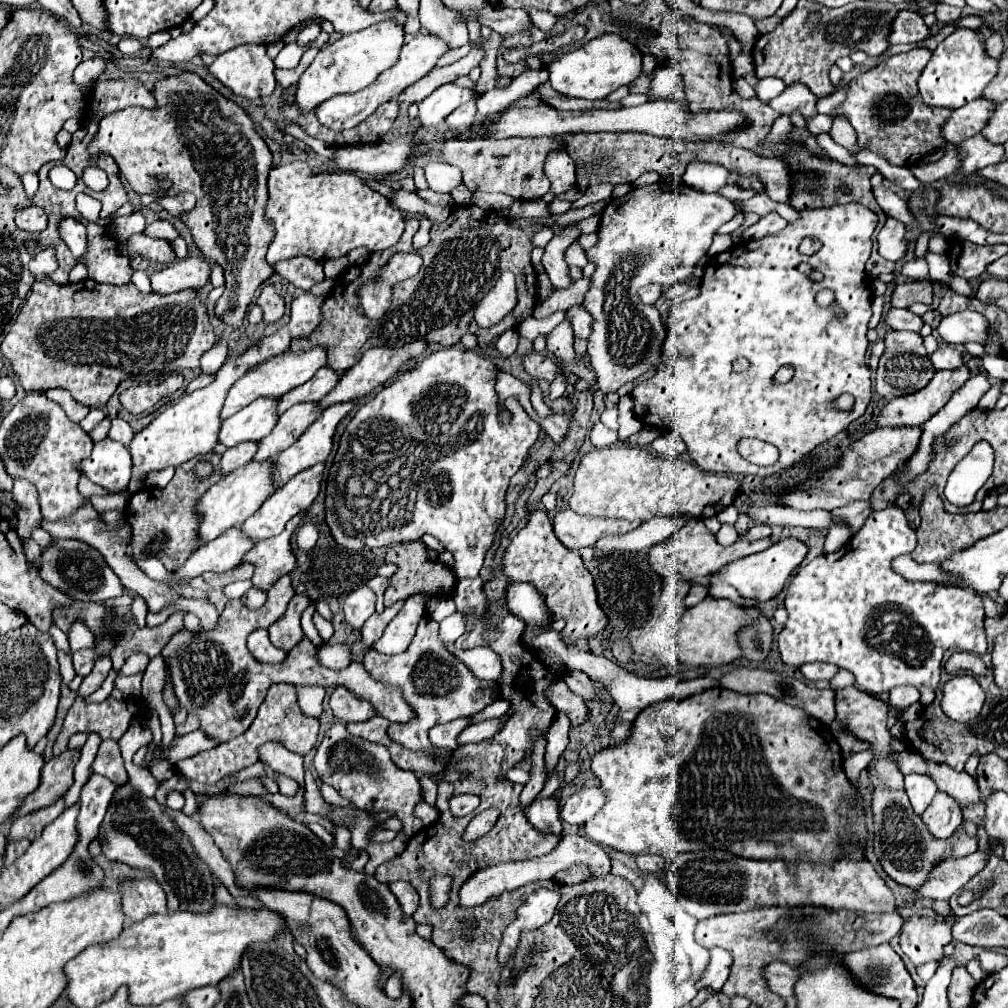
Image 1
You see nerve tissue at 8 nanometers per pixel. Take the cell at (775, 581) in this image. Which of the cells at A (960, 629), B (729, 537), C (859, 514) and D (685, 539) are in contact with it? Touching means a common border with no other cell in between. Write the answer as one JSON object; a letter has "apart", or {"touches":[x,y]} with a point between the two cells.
{"A":{"touches":[791,576]},"B":"apart","C":"apart","D":{"touches":[741,558]}}

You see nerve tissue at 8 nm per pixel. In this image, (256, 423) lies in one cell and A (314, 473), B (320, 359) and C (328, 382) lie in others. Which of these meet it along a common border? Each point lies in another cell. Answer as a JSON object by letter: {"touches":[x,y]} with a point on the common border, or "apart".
{"A":"apart","B":{"touches":[250,403]},"C":{"touches":[277,406]}}

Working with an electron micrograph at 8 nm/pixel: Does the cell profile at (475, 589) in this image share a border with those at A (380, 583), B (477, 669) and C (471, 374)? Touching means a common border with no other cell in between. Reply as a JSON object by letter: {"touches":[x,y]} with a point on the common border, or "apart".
{"A":"apart","B":{"touches":[467,648]},"C":{"touches":[467,578]}}

